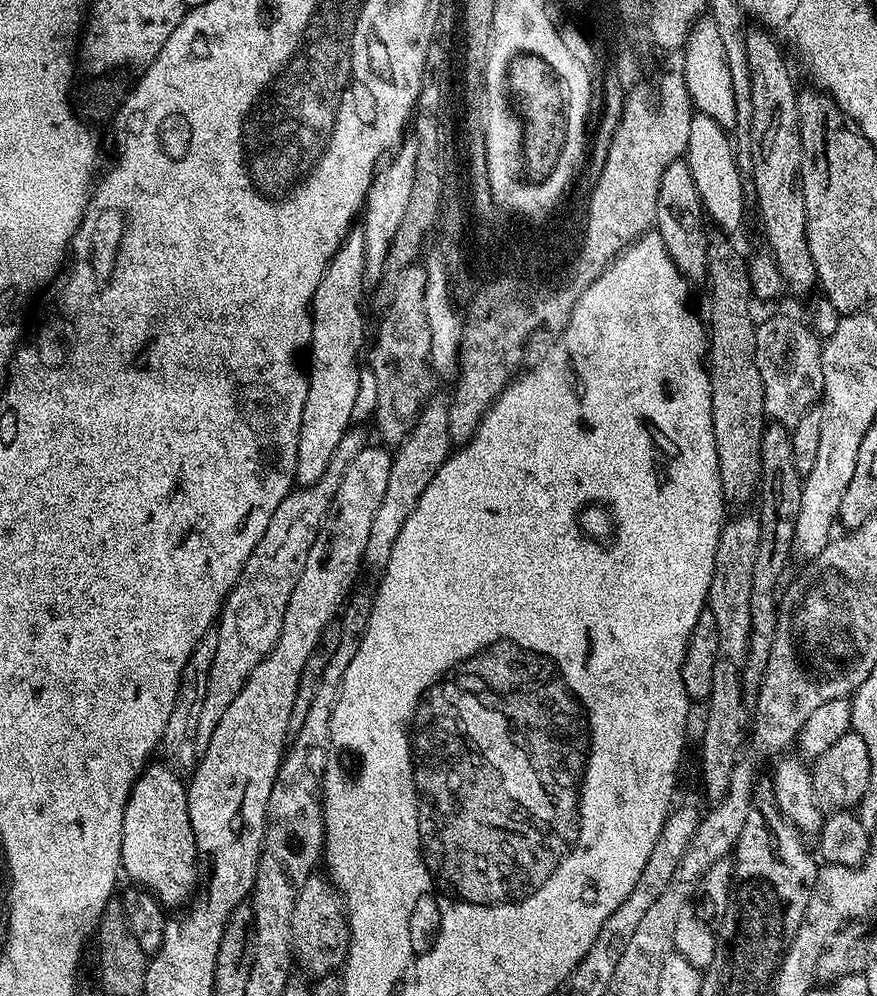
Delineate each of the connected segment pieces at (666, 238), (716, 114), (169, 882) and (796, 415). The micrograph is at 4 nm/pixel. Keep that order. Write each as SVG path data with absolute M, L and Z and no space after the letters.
M687 159L670 162L658 181L658 210L654 225L655 235L662 238L674 266L689 285L703 285L708 278L708 238L709 229L704 229L706 213L704 203L700 201L698 186L694 186L694 174L690 174Z
M704 14L688 31L682 47L684 68L682 75L686 90L690 90L693 109L706 118L714 118L718 126L725 130L735 129L736 107L734 106L734 82L730 82L730 66L726 66L726 50L722 47L718 26L714 26L711 16Z
M136 779L124 807L120 862L123 875L129 876L133 885L147 888L165 906L183 905L193 895L198 883L198 857L183 779Z
M774 314L757 323L755 357L762 375L764 411L771 421L794 426L823 397L822 348L819 335L790 314Z

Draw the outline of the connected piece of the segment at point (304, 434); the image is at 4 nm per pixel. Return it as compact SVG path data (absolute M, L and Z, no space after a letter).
M360 230L349 231L348 236L342 242L342 246L334 254L332 261L326 266L325 273L322 274L322 280L314 285L312 292L312 365L310 366L310 394L306 397L306 406L302 410L302 426L300 427L300 437L298 438L298 462L296 463L296 484L303 486L318 482L322 474L326 474L326 465L329 464L334 449L338 447L338 442L348 433L350 425L353 423L352 411L356 408L356 399L360 396L360 347L364 344L364 312L360 309L360 299L364 296L364 284L366 285L366 247L363 242L363 234Z

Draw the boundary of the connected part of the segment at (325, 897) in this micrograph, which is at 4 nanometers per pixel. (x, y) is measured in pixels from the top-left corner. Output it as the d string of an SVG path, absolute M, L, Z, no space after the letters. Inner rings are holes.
M313 874L306 878L298 898L294 902L294 914L290 918L292 927L292 951L295 963L312 978L319 978L332 973L343 965L348 957L350 930L348 913L335 884L327 875ZM312 975L312 976L311 976Z

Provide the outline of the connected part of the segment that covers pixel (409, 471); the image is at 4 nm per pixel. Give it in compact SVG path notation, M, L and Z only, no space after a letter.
M433 398L421 410L408 437L395 449L390 466L390 482L386 482L386 494L382 494L382 502L374 513L374 522L370 522L370 538L366 538L362 561L365 569L383 570L386 562L390 562L390 550L394 550L394 542L402 526L406 526L406 518L410 518L414 509L418 508L422 490L430 486L434 474L438 474L438 470L448 461L453 448L448 425L448 404Z

